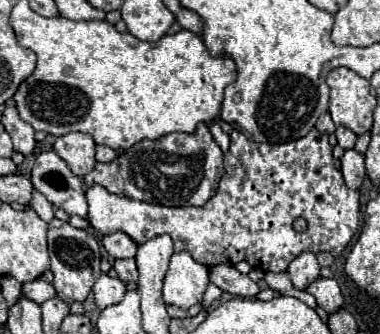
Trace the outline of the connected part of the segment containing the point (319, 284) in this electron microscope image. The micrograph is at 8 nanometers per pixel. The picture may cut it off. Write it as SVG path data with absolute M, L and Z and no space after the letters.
M319 277L313 283L309 283L305 291L311 293L317 299L317 305L323 307L327 313L337 311L343 305L343 295L341 295L341 289L335 279Z

